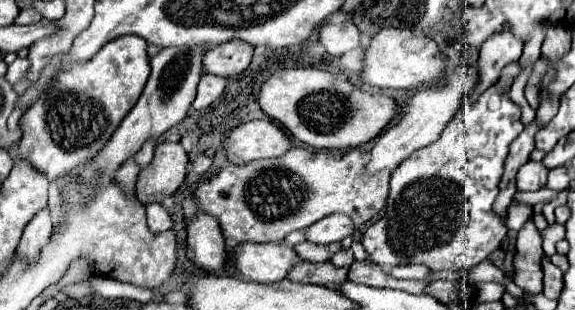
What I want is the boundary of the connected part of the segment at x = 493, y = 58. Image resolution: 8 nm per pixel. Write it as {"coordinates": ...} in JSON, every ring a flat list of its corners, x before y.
{"coordinates":[[503,23,501,31,495,31,493,35,489,35,489,39,481,45,479,49,479,69,481,69,481,79,479,85,475,87,475,91,471,91,471,95,467,95,465,105,471,105,473,99,477,99,477,95,481,95,487,87,491,87,501,69,519,59,523,53,523,41,511,31,509,23]]}

